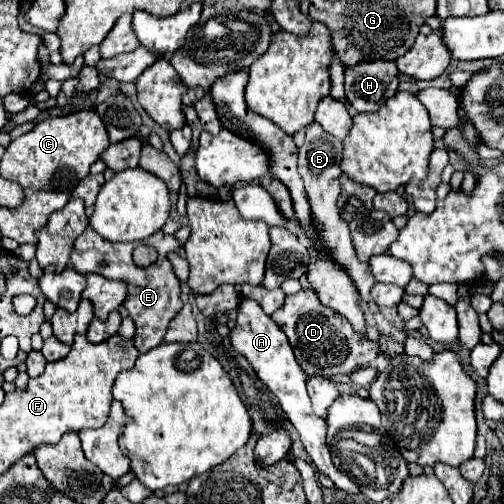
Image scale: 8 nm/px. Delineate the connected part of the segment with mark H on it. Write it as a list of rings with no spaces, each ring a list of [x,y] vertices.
[[[368,61],[346,69],[346,97],[356,113],[378,111],[398,89],[394,61]]]

